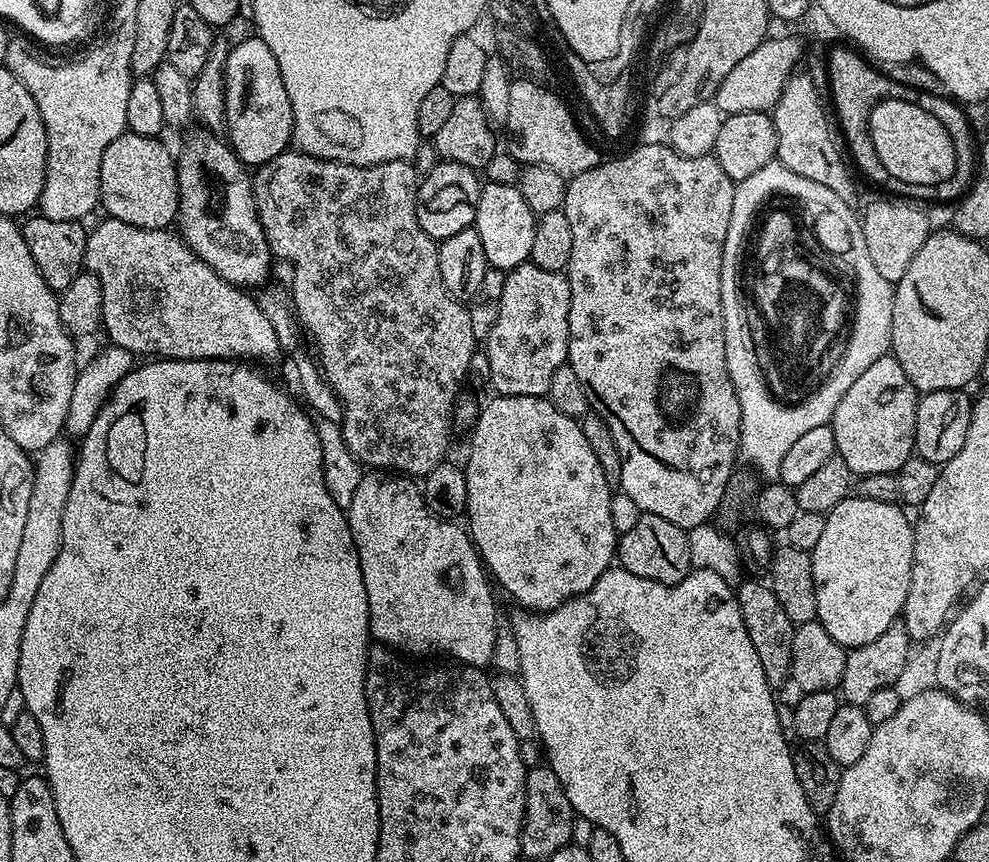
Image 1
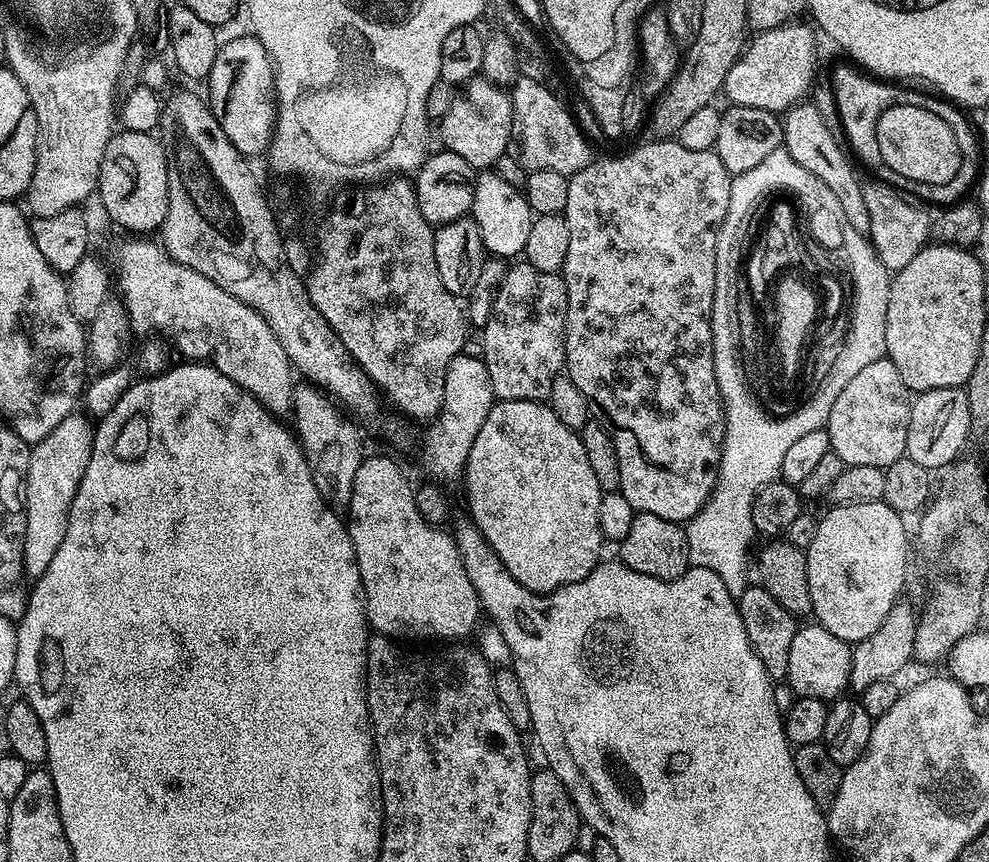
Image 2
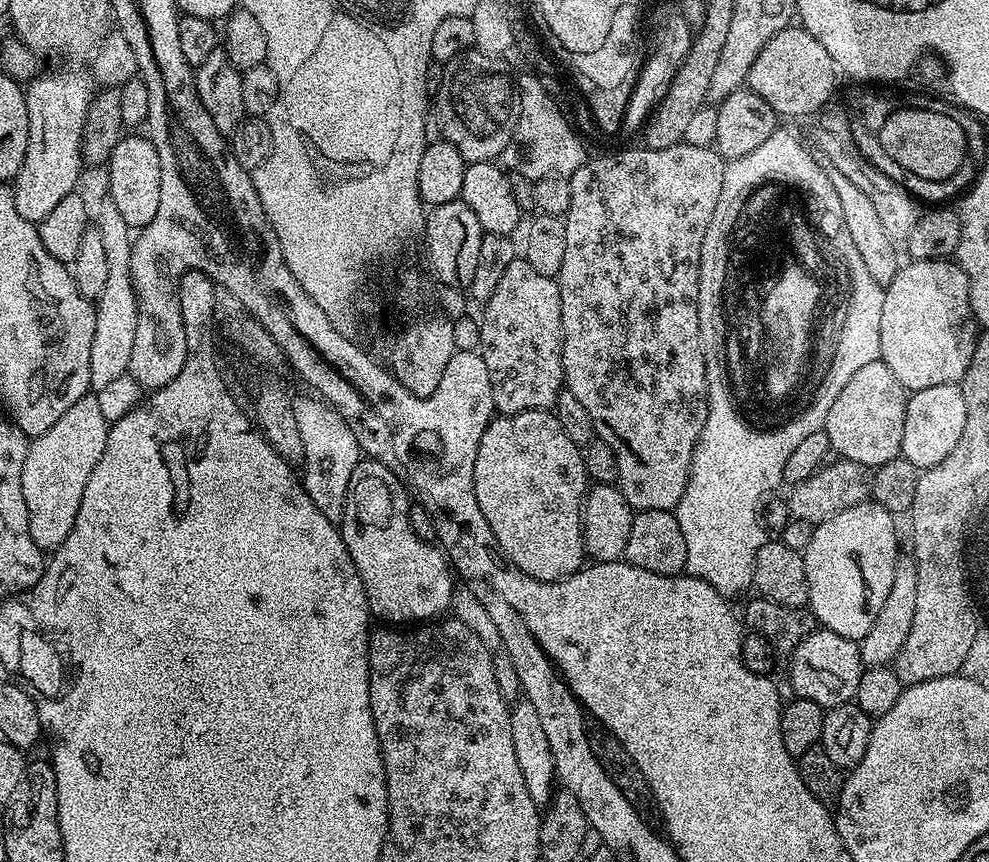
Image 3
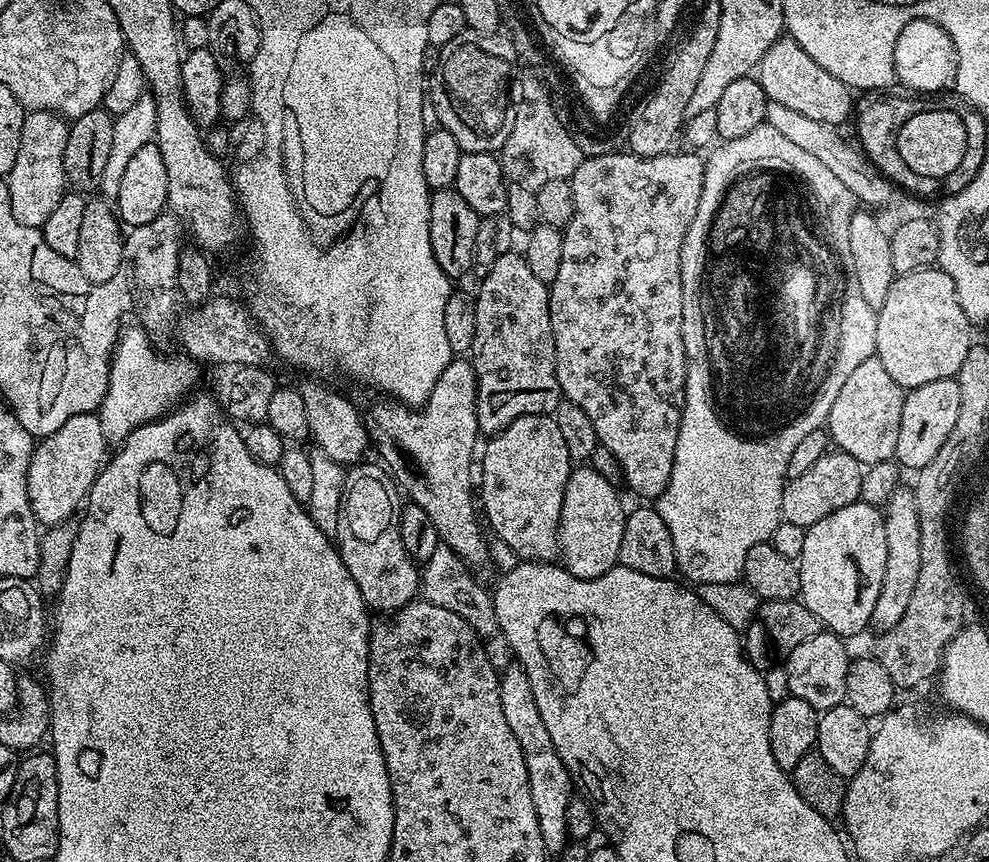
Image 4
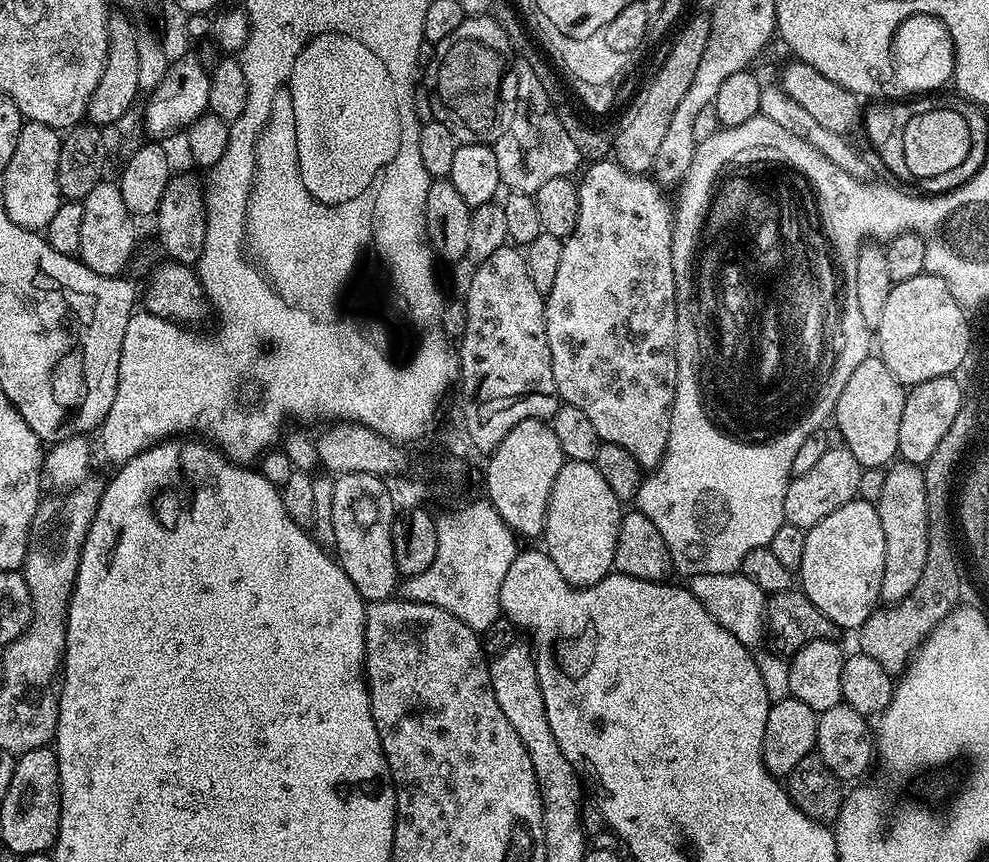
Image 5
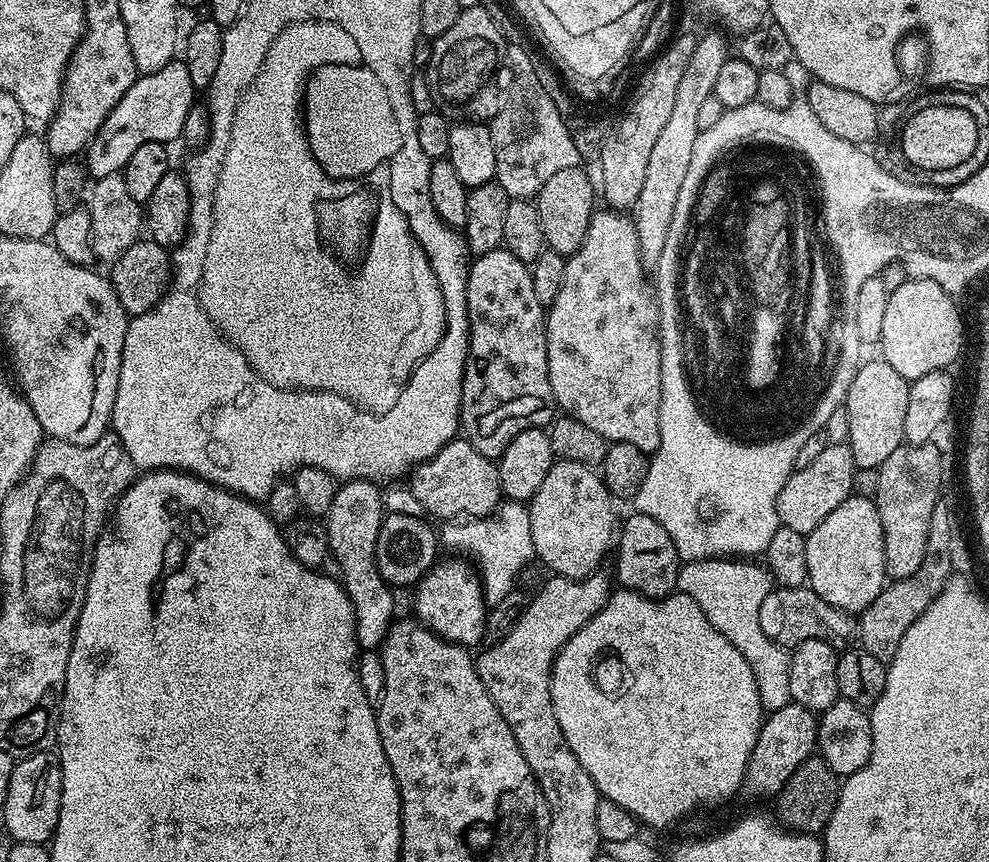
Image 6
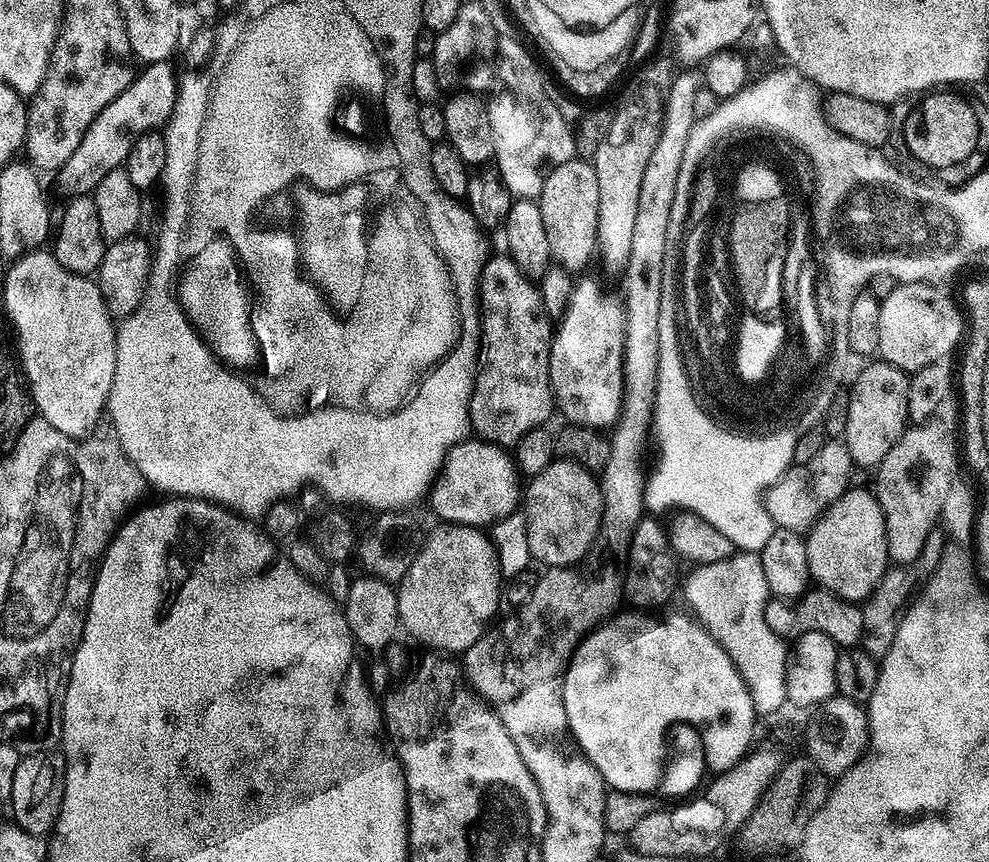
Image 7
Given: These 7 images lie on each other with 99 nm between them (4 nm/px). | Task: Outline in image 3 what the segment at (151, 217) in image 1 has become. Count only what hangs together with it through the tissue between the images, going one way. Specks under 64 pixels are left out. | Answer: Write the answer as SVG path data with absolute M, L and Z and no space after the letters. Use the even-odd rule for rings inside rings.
M144 134L121 136L114 154L107 162L109 172L108 196L114 200L115 208L132 230L145 228L158 210L158 198L162 194L162 170L158 166L158 150Z

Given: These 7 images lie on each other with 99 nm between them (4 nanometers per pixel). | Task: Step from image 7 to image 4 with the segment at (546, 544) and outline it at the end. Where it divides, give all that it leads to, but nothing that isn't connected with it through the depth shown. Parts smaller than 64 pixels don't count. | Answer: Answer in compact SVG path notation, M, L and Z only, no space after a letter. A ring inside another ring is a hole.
M576 466L572 469L562 498L558 556L562 567L574 574L574 578L598 578L617 567L626 507L620 501L616 488L615 483L598 474L591 466Z

